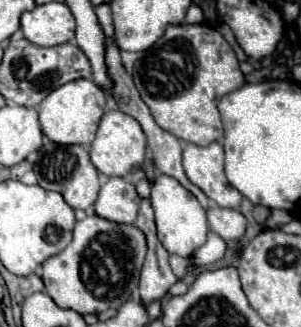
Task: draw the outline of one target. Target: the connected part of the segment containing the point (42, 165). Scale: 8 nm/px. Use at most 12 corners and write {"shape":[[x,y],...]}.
{"shape":[[82,145],[38,151],[38,185],[88,209],[100,177]]}

